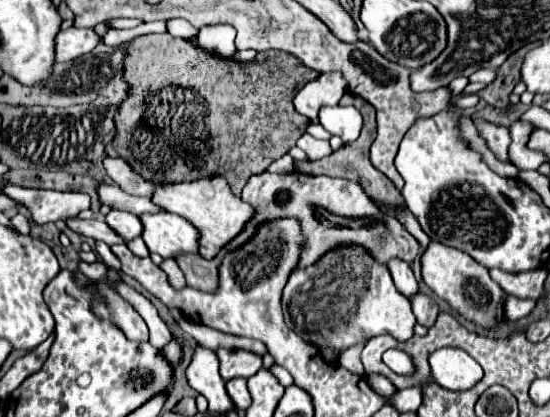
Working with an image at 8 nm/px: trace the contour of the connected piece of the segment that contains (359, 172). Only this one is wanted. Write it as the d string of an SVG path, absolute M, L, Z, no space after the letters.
M347 92L347 94L341 98L339 104L351 104L351 106L355 106L355 108L363 114L363 128L361 128L359 138L357 138L353 144L341 146L337 152L333 152L333 154L327 156L327 158L321 158L321 160L315 160L315 162L311 162L311 160L297 162L297 160L295 160L295 170L301 172L301 174L313 174L313 176L325 174L325 176L339 176L339 178L357 180L373 200L383 202L383 204L401 206L401 204L403 204L401 192L399 192L399 190L393 186L393 182L391 182L383 172L379 172L379 170L371 164L371 160L369 160L369 148L371 148L371 142L375 140L375 110L373 110L365 100L361 100L359 96L355 96L355 94L351 94L351 92Z

